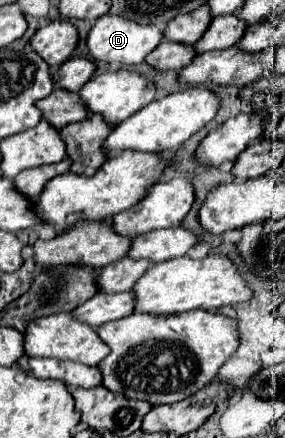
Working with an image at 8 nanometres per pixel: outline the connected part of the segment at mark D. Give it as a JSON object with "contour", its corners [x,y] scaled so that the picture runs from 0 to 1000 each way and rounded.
{"contour":[[[354,37],[326,64],[305,78],[305,114],[326,137],[375,142],[375,146],[432,146],[432,151],[474,151],[509,137],[509,128],[572,91],[572,73],[551,59],[488,59],[460,46],[418,41],[418,37]]]}

